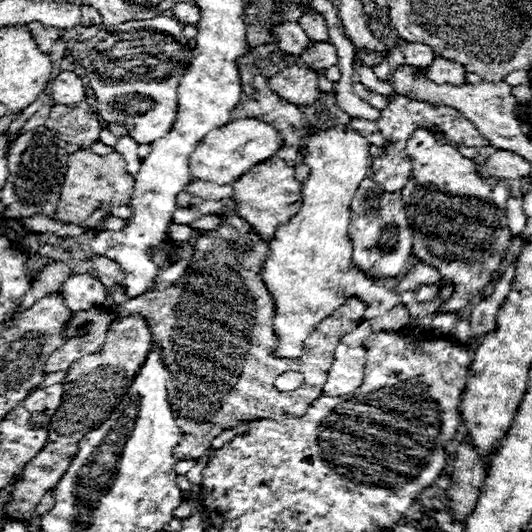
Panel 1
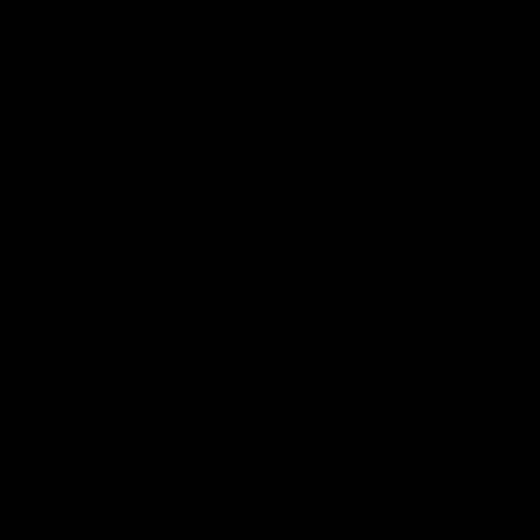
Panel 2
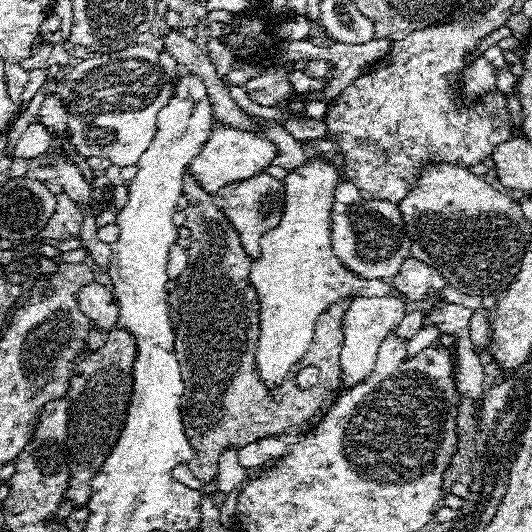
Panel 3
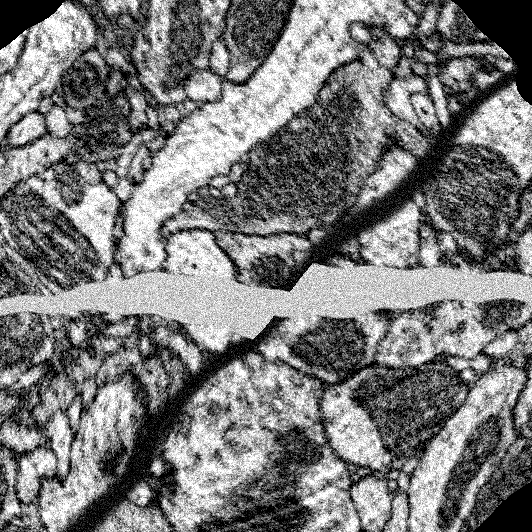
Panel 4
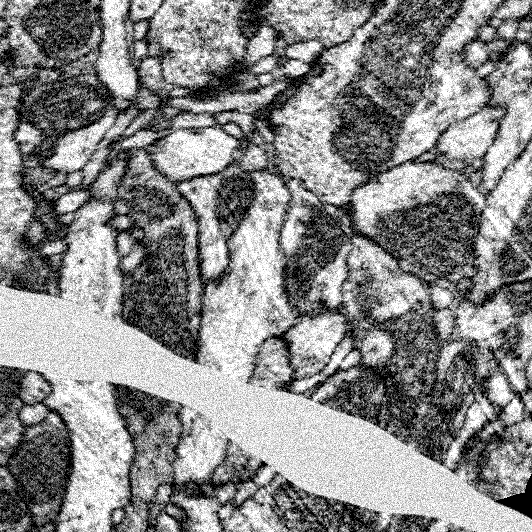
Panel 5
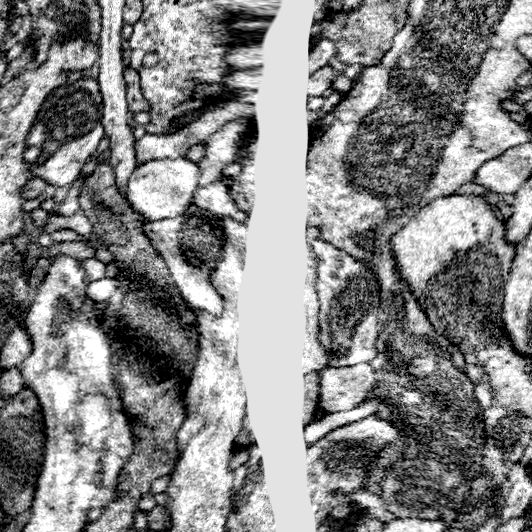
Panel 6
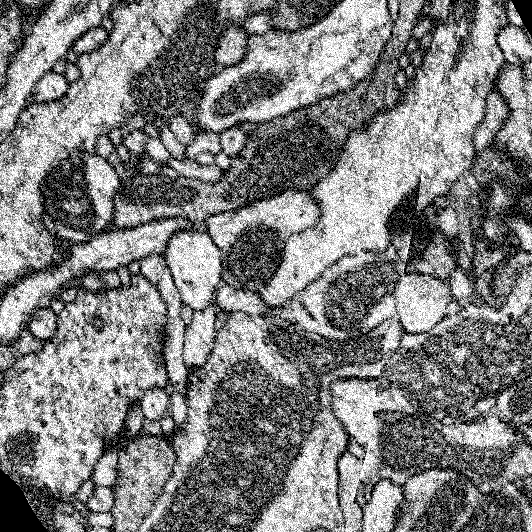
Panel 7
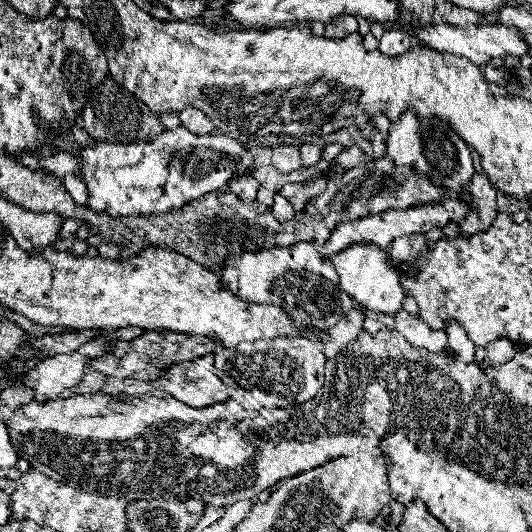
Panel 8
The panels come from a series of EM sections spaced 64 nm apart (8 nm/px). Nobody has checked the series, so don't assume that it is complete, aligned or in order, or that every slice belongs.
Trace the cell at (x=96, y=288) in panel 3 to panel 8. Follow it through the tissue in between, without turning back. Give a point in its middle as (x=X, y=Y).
(x=199, y=125)

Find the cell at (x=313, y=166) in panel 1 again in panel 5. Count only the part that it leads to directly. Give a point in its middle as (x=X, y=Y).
(x=248, y=307)

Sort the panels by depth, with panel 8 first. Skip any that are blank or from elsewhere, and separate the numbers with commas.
8, 7, 6, 5, 4, 3, 1

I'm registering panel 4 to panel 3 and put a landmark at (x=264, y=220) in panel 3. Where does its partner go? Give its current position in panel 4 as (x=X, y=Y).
(x=275, y=262)

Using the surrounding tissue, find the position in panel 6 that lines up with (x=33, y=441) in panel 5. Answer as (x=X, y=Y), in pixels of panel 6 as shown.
(x=7, y=423)

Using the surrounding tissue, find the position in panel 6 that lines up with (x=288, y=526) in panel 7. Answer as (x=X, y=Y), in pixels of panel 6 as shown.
(x=496, y=95)

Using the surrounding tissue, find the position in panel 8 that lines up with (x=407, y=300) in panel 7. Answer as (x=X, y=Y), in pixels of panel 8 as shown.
(x=209, y=376)

